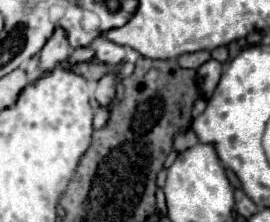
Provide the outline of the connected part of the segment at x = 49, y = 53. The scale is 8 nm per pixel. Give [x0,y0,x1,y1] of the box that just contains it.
[38,27,70,73]

